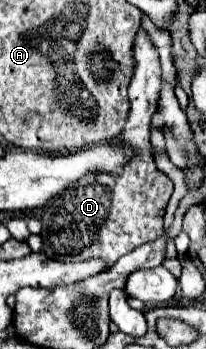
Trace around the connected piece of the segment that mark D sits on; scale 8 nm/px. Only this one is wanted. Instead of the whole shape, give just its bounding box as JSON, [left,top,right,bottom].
[41,27,173,269]

